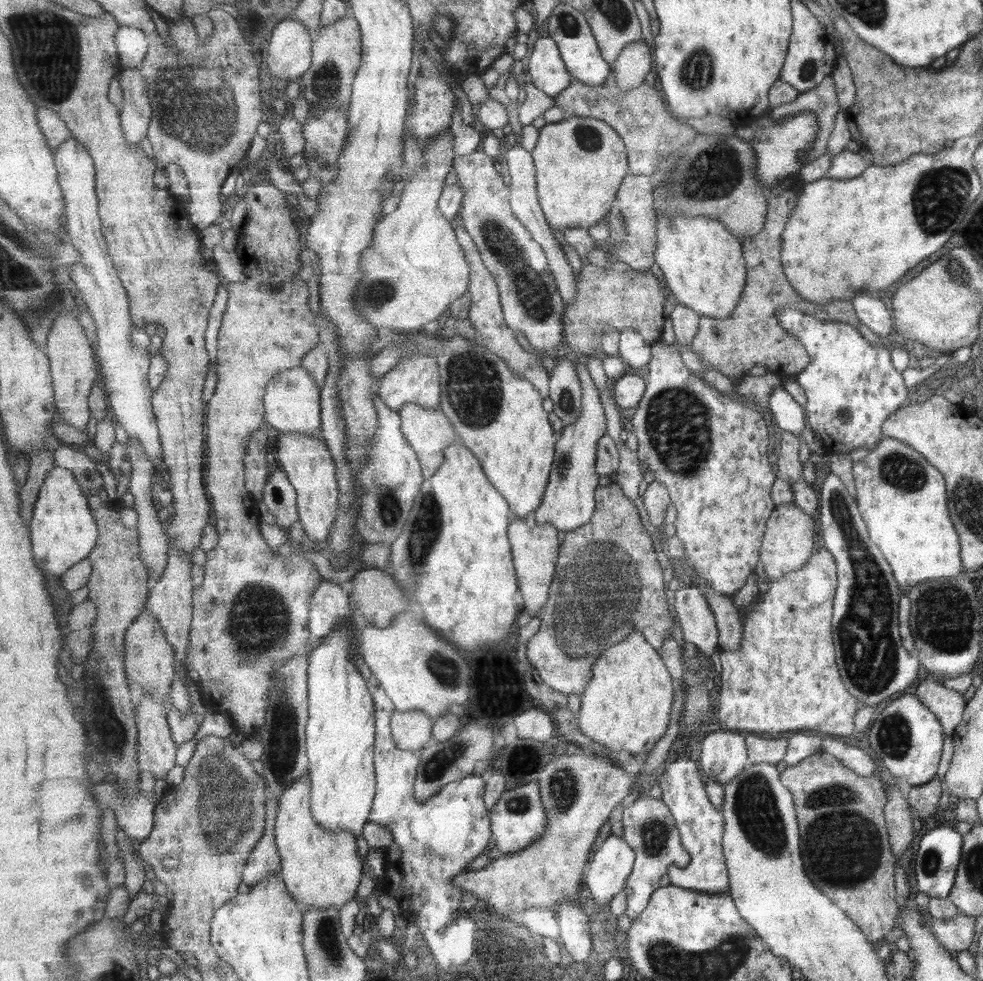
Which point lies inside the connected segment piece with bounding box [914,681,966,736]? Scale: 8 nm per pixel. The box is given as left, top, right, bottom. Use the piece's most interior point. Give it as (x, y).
(948, 705)

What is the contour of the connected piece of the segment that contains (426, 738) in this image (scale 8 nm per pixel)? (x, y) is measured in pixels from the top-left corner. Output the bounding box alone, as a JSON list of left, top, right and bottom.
[392,711,435,750]

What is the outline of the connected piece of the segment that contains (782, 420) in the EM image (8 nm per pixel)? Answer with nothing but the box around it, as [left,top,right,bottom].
[769,387,806,442]

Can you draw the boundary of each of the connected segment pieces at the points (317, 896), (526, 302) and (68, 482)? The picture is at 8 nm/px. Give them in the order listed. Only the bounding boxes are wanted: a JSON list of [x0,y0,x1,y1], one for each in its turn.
[[276,774,364,911],[455,150,566,356],[31,466,100,577]]

